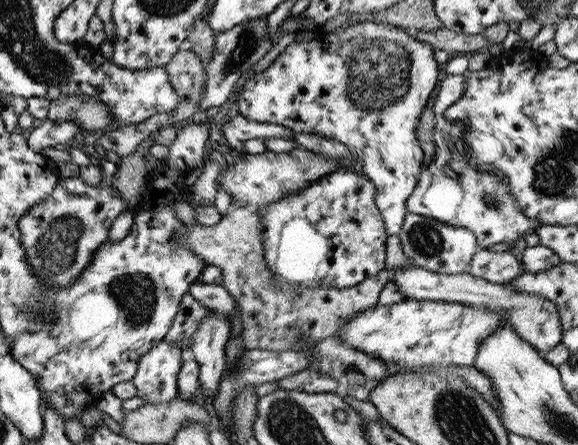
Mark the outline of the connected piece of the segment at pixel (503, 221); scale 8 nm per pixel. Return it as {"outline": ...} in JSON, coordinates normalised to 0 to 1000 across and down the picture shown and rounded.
{"outline":[[[775,166],[761,187],[761,202],[754,218],[751,247],[749,315],[754,326],[754,344],[747,362],[728,380],[723,416],[702,452],[702,467],[715,481],[735,483],[768,499],[777,510],[803,510],[824,528],[830,557],[843,557],[856,546],[889,546],[913,515],[931,515],[938,501],[931,492],[910,488],[896,461],[893,447],[882,438],[879,411],[869,398],[834,389],[810,371],[813,348],[806,346],[803,297],[806,276],[785,272],[779,276],[768,252],[775,240],[792,229],[806,204],[806,166]]]}

